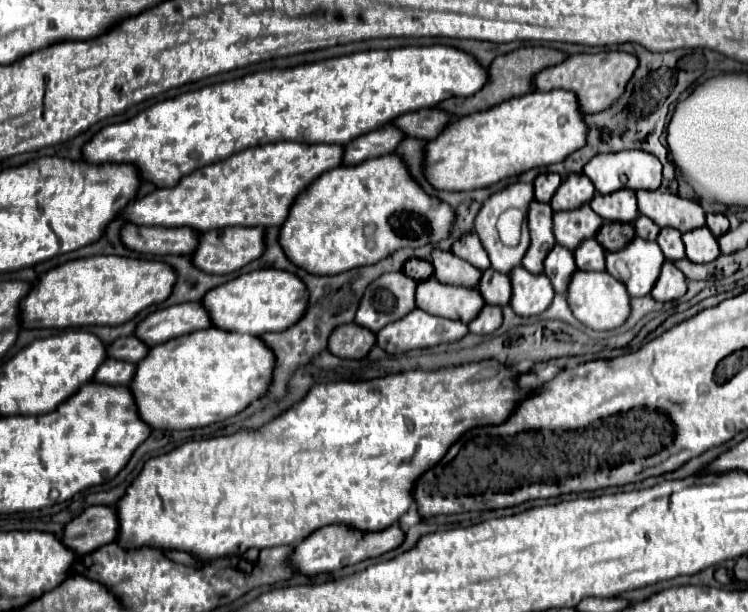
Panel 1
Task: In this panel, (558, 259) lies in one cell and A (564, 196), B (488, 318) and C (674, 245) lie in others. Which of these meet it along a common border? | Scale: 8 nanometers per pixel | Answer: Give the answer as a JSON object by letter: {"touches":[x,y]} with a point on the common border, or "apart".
{"A":"apart","B":"apart","C":"apart"}

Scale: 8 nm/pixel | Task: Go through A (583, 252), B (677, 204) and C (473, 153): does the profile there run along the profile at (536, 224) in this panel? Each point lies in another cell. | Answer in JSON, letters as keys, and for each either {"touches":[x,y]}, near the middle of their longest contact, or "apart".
{"A":"apart","B":"apart","C":"apart"}

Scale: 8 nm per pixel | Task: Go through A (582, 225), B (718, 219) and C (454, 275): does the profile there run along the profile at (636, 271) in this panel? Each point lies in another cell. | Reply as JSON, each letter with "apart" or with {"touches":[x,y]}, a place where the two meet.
{"A":"apart","B":"apart","C":"apart"}

